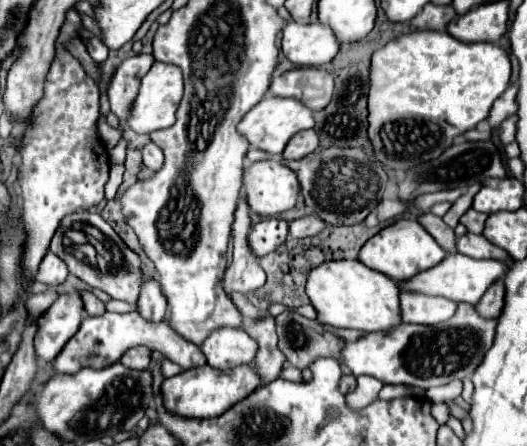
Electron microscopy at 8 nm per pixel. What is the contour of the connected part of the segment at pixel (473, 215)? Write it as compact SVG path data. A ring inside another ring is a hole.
M468 208L468 210L462 214L462 218L460 218L460 224L464 224L464 226L468 228L468 232L472 232L472 234L482 234L486 218L488 218L486 214L482 214L482 212L476 212L474 208Z

